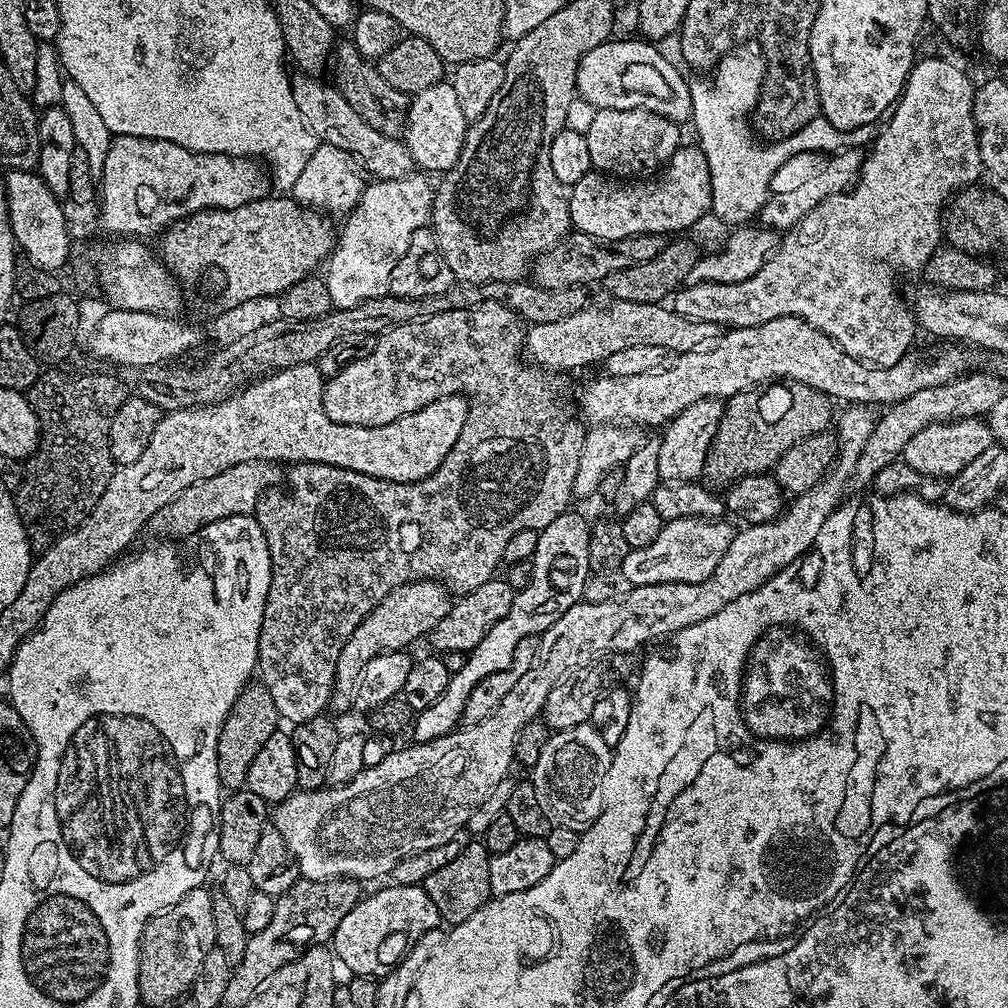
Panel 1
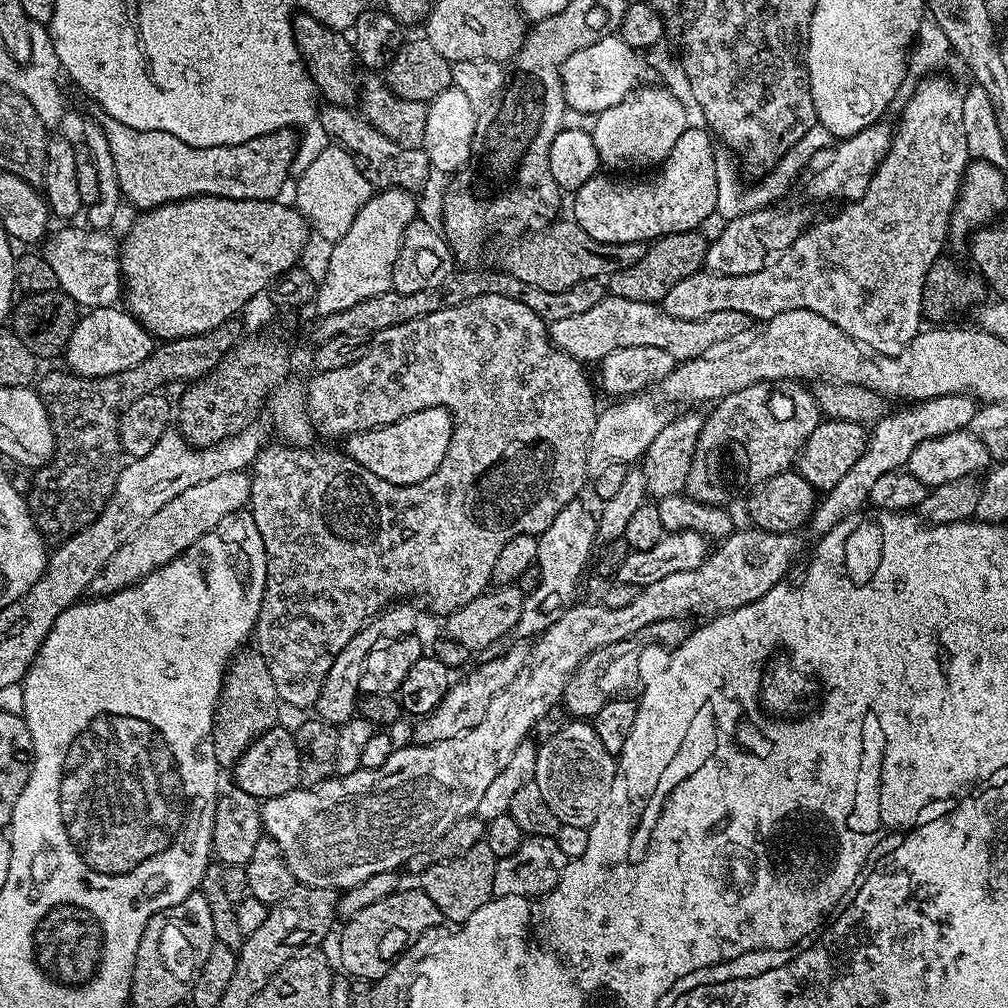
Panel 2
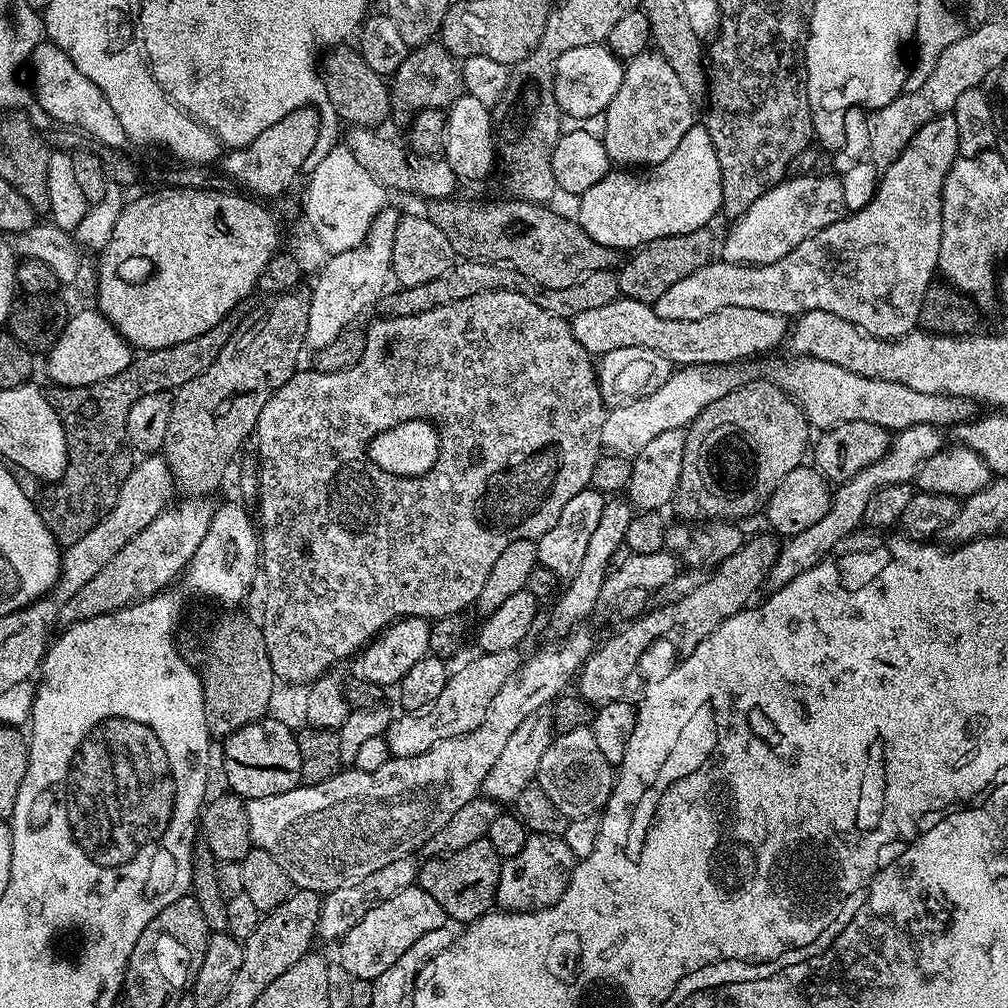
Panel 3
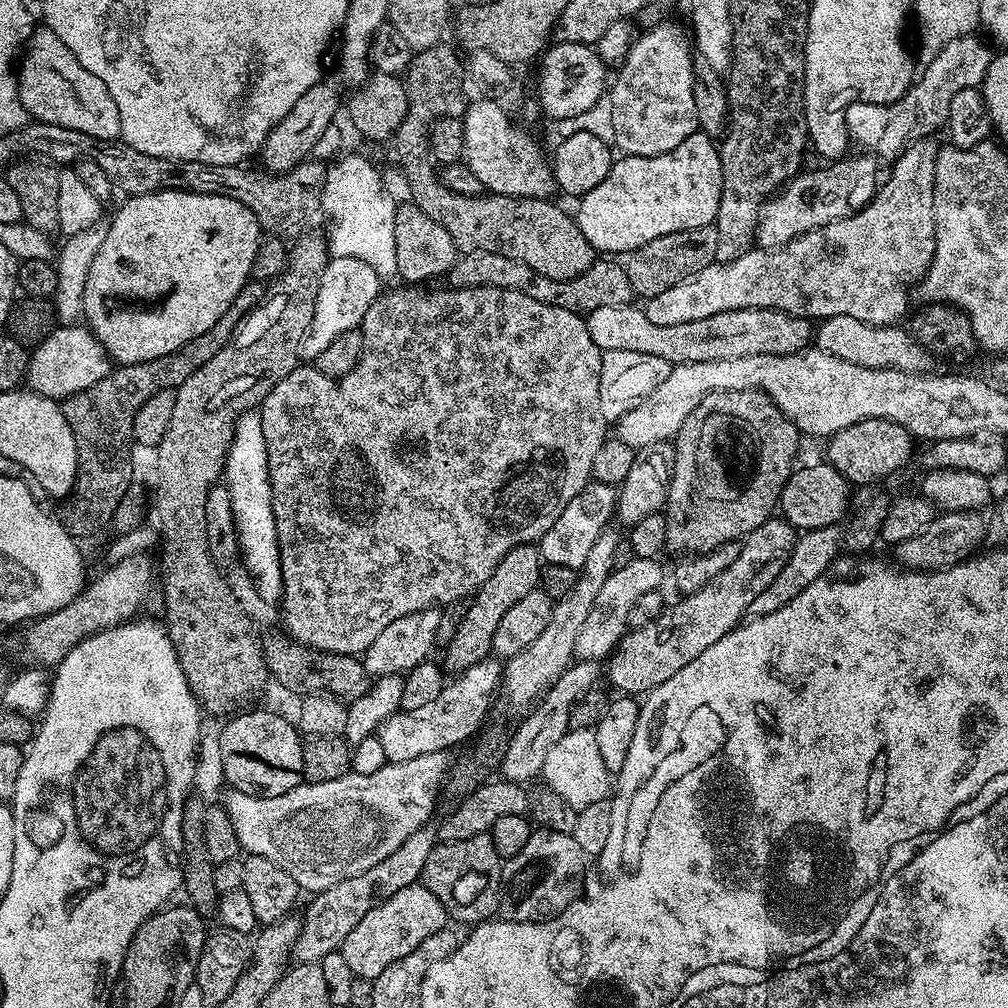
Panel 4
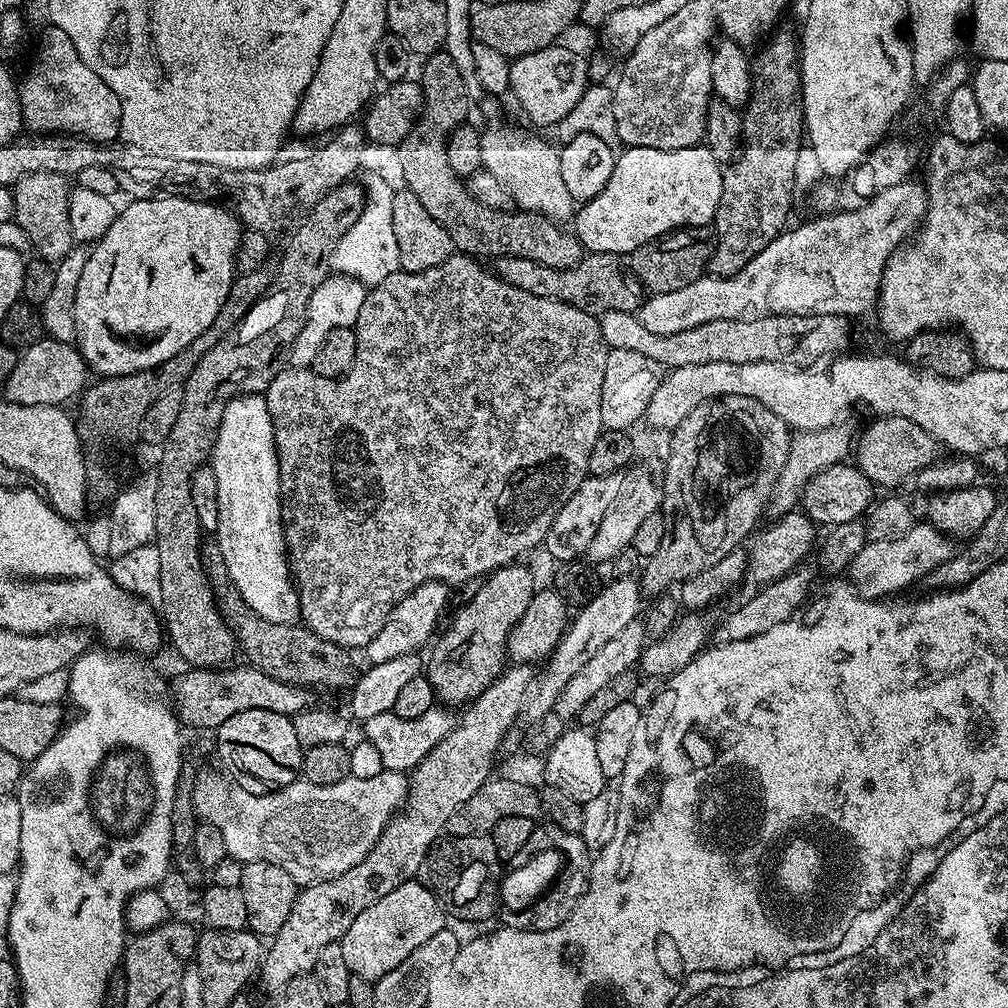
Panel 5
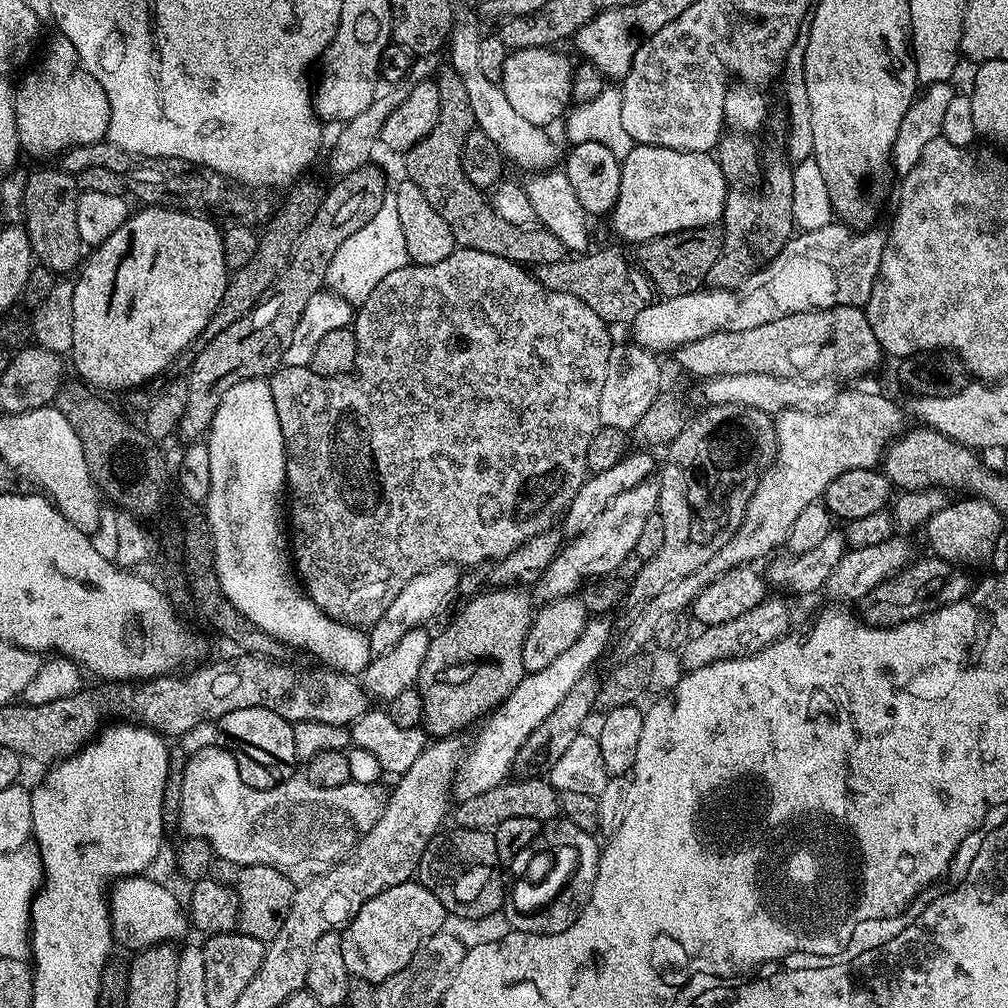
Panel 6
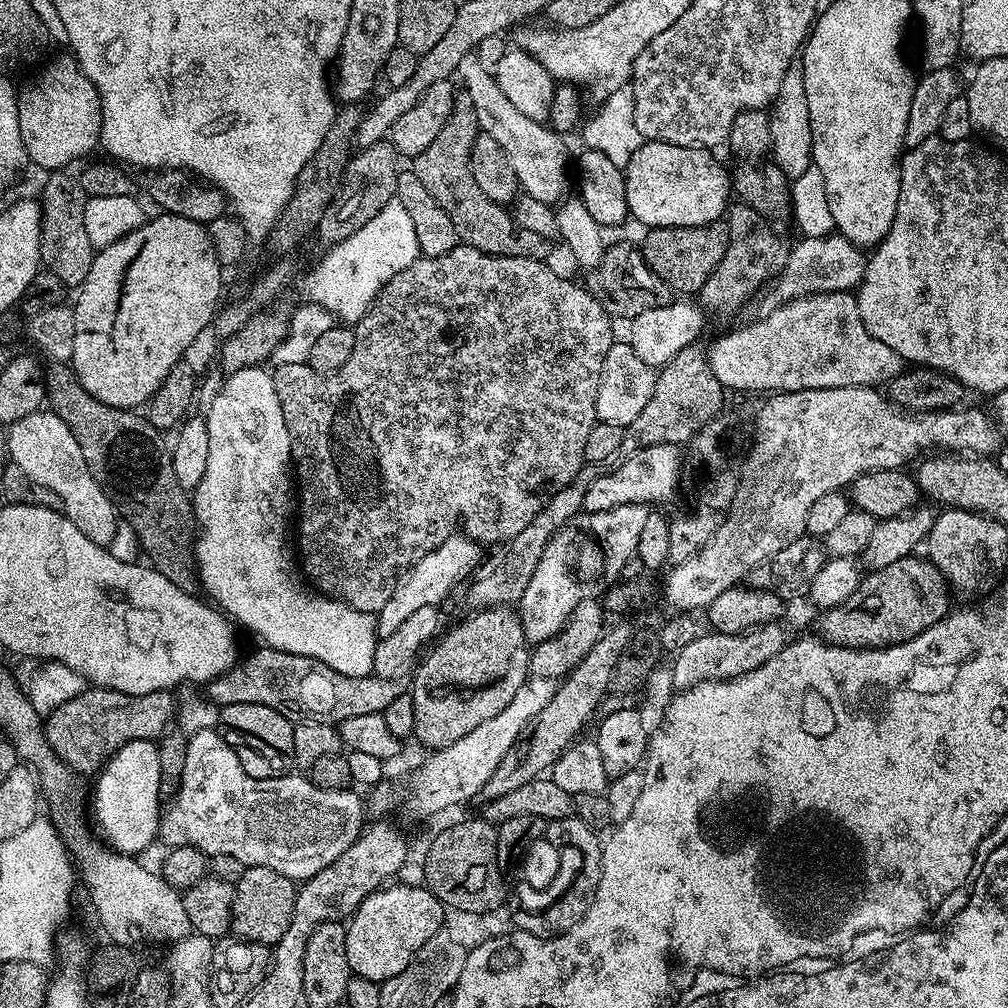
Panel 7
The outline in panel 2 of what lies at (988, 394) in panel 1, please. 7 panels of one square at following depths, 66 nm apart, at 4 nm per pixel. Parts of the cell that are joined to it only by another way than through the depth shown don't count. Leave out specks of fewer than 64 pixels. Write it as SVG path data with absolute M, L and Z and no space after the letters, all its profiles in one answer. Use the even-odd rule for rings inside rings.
M954 394L953 396L939 396L933 400L912 402L904 407L906 408L901 412L892 414L890 412L875 421L862 458L858 458L858 462L850 466L850 471L838 481L838 486L827 489L823 493L810 521L810 528L813 528L816 534L828 532L848 516L856 516L869 503L868 495L877 479L891 472L901 471L919 444L951 432L965 431L970 418L974 418L978 404L971 396Z

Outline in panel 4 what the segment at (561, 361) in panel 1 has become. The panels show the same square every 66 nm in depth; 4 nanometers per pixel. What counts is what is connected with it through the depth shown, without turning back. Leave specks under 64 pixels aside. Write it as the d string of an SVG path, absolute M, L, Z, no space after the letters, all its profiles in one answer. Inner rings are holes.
M623 304L622 306L602 306L602 310L594 310L587 313L588 329L590 338L600 347L601 353L610 350L638 350L638 354L654 354L657 358L666 358L666 362L671 364L689 364L690 362L710 362L718 358L746 358L749 354L774 354L775 356L789 356L791 352L798 352L809 347L810 341L814 336L814 328L805 317L791 316L785 312L779 312L773 308L743 308L742 310L726 310L722 314L710 314L710 318L697 318L695 322L682 322L679 326L658 326L646 318L643 307L633 306L632 304Z

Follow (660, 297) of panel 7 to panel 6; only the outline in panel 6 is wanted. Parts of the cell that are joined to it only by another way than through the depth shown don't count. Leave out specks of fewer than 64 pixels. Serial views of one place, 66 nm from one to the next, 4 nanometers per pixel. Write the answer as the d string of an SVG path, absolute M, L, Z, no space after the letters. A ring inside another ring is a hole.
M600 248L597 252L589 250L558 262L535 265L534 275L538 282L542 282L542 286L569 292L574 294L574 298L586 302L586 306L590 306L590 310L594 310L594 314L598 314L605 324L628 326L654 300L652 283L629 257L628 260L616 248Z

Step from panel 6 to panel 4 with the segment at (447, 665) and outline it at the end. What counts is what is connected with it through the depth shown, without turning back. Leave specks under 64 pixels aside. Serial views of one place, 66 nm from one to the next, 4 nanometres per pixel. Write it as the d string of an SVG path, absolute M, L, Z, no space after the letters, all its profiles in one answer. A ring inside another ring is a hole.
M535 543L514 546L514 550L507 552L502 562L494 566L494 574L490 574L490 578L486 578L486 582L471 597L472 605L465 610L464 617L461 618L460 625L457 626L456 633L448 644L448 660L456 670L466 669L480 660L489 659L494 630L498 630L502 614L506 614L506 610L510 610L514 602L526 598L526 594L537 591L541 567L542 557Z

